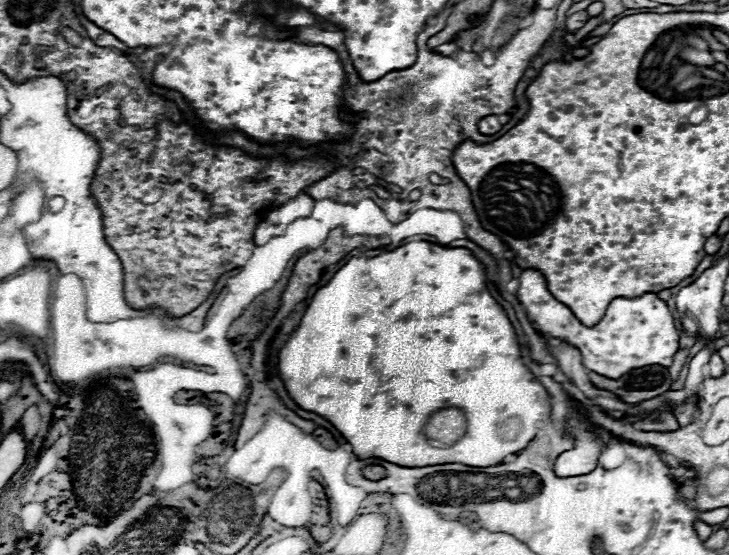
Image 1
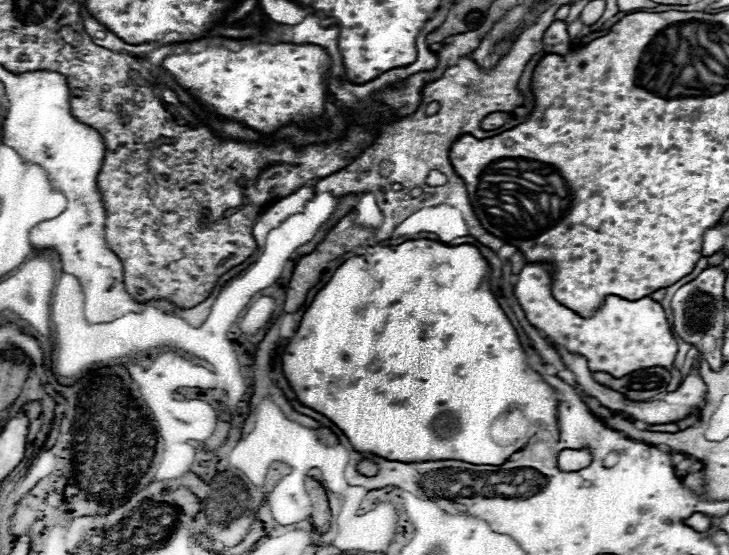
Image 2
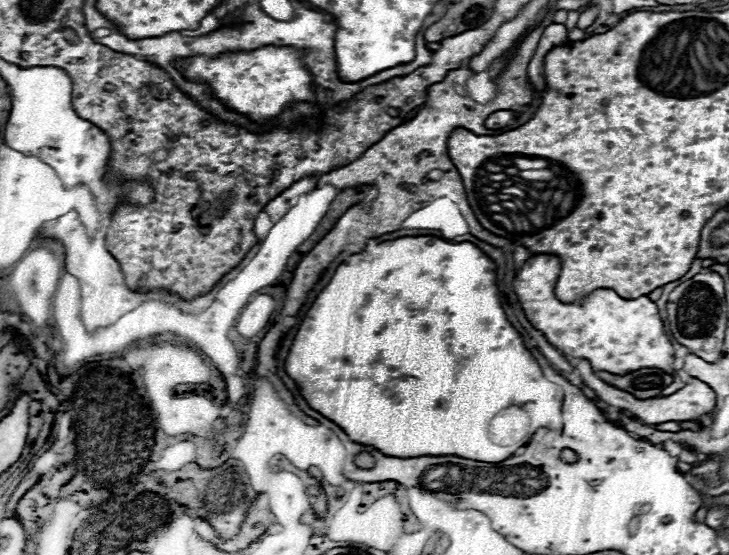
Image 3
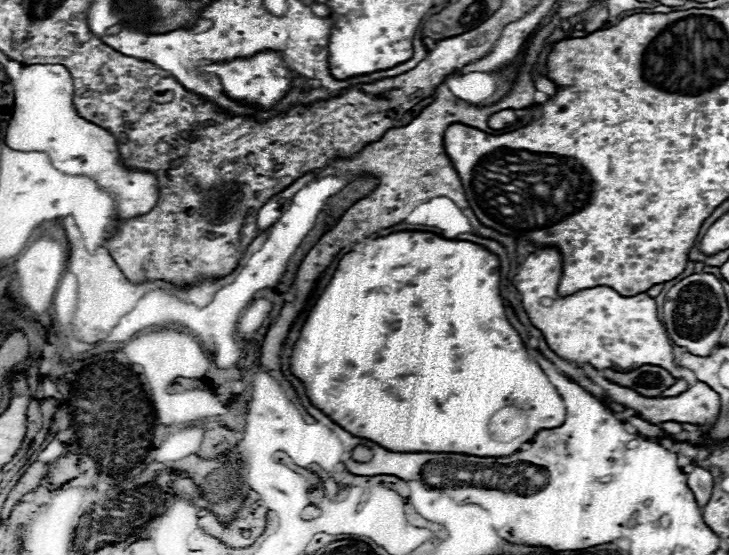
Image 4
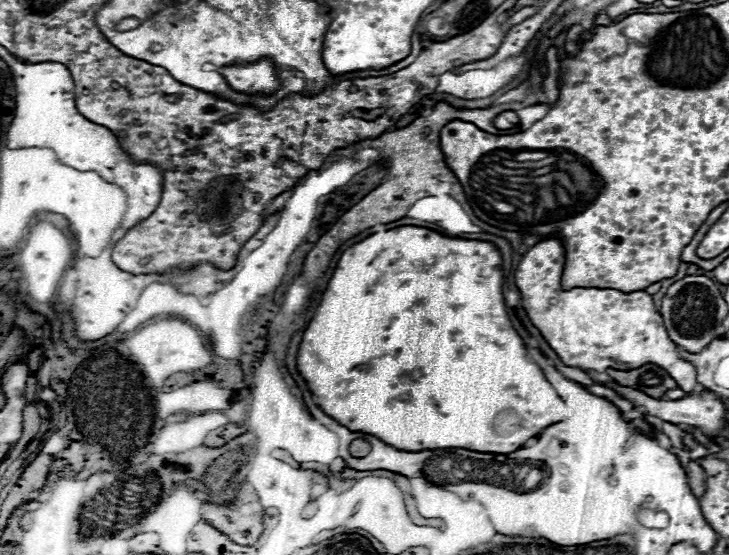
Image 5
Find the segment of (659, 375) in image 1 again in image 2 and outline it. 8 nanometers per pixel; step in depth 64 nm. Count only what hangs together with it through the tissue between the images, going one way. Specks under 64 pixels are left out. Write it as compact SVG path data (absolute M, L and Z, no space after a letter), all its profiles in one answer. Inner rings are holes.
M662 366L634 370L622 378L612 378L610 374L604 374L604 372L594 372L592 376L598 384L608 386L634 402L644 402L666 392L670 382L670 372Z

